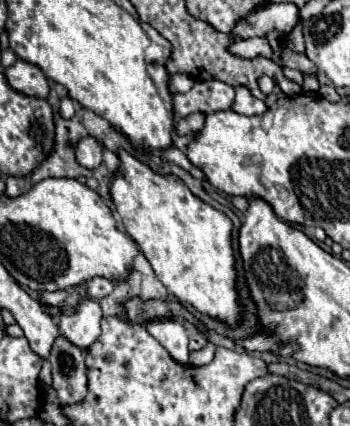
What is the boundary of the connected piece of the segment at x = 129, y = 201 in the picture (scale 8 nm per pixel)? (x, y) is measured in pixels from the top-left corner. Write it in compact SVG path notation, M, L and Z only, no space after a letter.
M118 150L120 168L112 176L110 196L114 202L116 212L122 218L126 232L134 238L140 246L142 254L154 268L158 280L166 286L168 294L176 296L180 302L192 304L198 312L208 316L218 316L228 326L236 326L242 314L236 294L236 270L234 270L234 252L232 252L232 222L220 210L208 206L200 198L196 198L178 178L174 176L160 176L152 172L146 164L130 156L126 150Z

